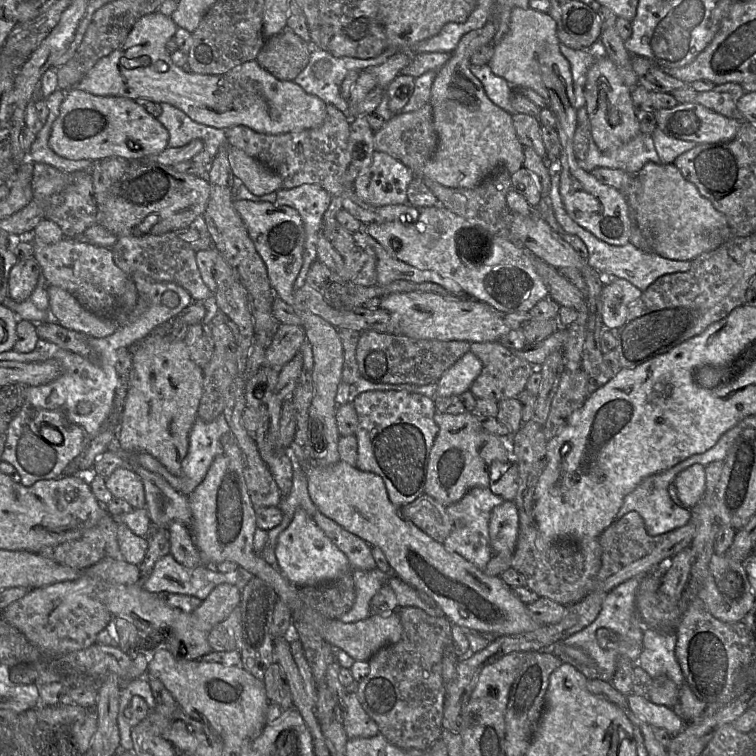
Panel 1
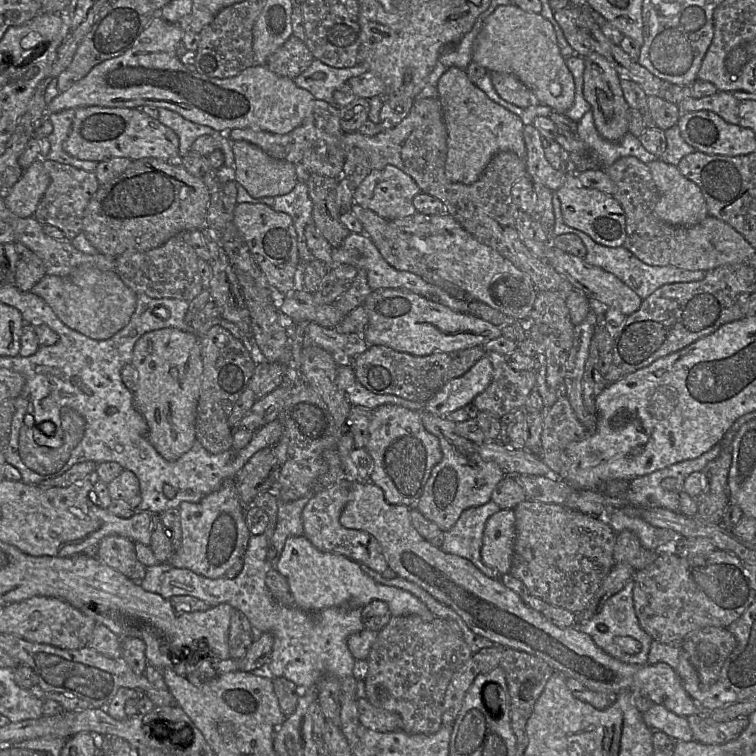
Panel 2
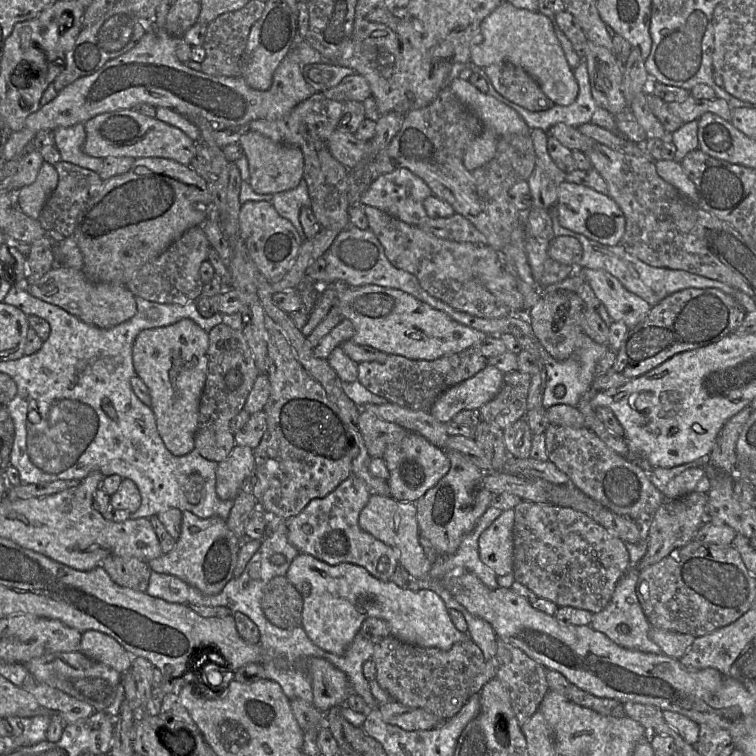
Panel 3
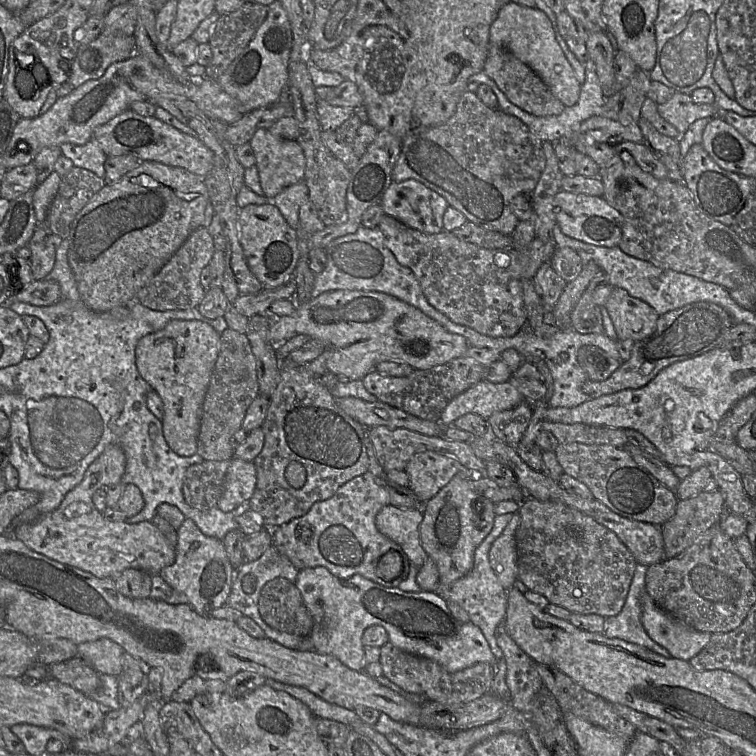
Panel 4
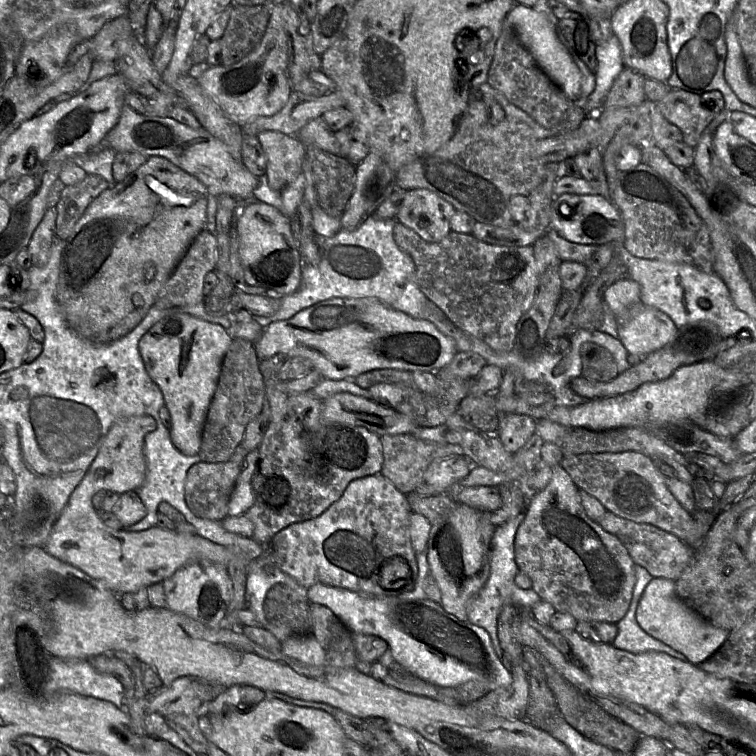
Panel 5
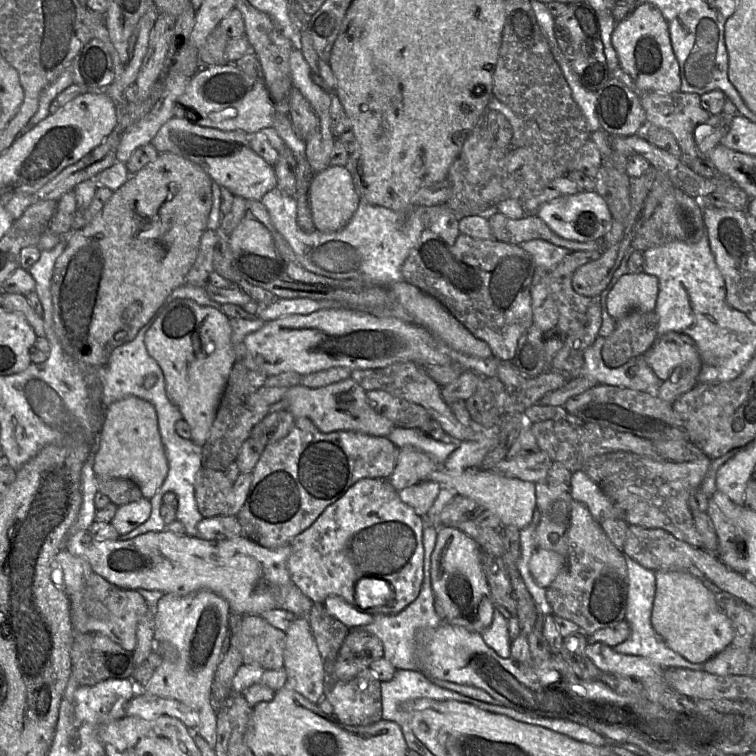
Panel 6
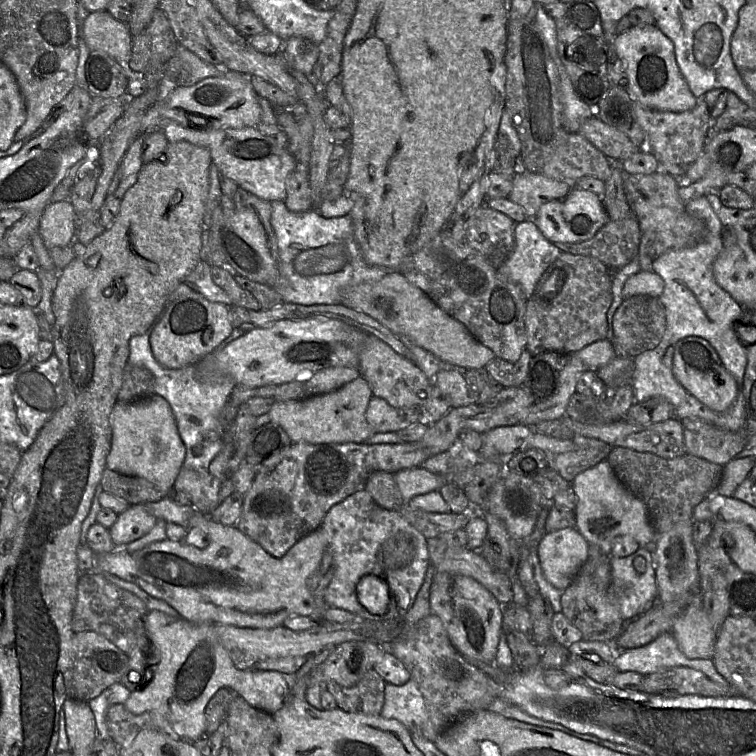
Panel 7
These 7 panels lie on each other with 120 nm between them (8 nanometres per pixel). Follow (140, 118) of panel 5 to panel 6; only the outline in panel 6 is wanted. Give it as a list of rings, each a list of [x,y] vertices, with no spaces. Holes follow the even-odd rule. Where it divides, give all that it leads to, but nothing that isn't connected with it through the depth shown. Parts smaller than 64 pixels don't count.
[[[172,117],[150,143],[160,154],[170,152],[198,164],[213,182],[245,200],[260,201],[267,192],[277,187],[274,167],[252,150],[248,134],[242,131],[222,131]]]

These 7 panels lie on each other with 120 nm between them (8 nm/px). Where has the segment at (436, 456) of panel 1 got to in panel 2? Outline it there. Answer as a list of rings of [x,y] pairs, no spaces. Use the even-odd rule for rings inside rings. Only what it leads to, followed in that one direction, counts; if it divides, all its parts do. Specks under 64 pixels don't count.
[[[424,409],[419,414],[424,428],[438,438],[442,458],[432,469],[422,495],[414,506],[446,533],[455,525],[463,511],[491,500],[494,488],[505,473],[496,463],[480,456],[477,444],[457,433],[455,422]]]

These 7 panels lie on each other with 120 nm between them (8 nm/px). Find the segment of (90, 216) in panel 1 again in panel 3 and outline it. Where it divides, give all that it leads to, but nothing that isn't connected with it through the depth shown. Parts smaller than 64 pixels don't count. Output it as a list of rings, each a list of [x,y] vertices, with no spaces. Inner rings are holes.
[[[60,161],[53,166],[58,172],[57,187],[47,199],[38,221],[45,231],[55,230],[66,238],[73,236],[81,208],[98,192],[104,181],[98,173],[70,162]]]

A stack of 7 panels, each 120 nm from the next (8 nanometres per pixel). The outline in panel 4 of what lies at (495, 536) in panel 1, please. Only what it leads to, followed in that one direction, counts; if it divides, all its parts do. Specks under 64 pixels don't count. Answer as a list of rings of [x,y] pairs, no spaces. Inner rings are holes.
[[[518,513],[513,514],[502,534],[489,550],[489,562],[502,586],[509,591],[517,578],[517,551],[515,532],[520,523]]]

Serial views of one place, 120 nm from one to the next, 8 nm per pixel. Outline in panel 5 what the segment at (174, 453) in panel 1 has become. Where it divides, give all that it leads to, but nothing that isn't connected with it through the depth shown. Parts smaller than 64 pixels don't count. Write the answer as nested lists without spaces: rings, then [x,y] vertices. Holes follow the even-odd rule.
[[[185,313],[165,316],[139,341],[139,352],[151,379],[159,386],[172,426],[170,437],[183,455],[197,455],[203,426],[215,393],[226,351],[232,342],[227,330]]]

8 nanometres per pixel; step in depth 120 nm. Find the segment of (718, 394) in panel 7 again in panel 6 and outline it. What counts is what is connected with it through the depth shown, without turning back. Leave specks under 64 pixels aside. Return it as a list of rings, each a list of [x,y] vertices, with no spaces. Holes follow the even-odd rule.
[[[673,331],[657,337],[643,356],[661,381],[668,380],[677,367],[697,369],[700,373],[703,366],[695,342],[689,336]]]

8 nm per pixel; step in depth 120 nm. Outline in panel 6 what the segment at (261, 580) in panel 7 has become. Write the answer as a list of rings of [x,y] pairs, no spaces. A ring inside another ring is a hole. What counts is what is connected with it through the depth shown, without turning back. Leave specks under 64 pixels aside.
[[[88,529],[71,533],[65,549],[86,559],[95,573],[120,588],[159,590],[181,596],[209,590],[226,600],[231,613],[243,617],[261,616],[266,611],[279,608],[282,588],[293,583],[288,570],[290,544],[269,549],[244,535],[203,540],[165,529],[128,540],[98,540]]]

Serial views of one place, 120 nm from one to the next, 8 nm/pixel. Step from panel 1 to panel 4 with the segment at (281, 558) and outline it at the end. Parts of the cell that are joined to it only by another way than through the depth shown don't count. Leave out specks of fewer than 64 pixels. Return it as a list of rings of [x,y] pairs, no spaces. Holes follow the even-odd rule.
[[[321,566],[300,570],[294,584],[299,589],[313,619],[313,627],[308,637],[313,643],[314,651],[332,655],[352,670],[365,672],[368,664],[365,661],[362,636],[364,631],[372,625],[382,626],[388,634],[389,641],[397,648],[434,660],[449,673],[461,671],[481,662],[491,665],[496,663],[496,657],[481,629],[470,621],[457,620],[451,613],[446,600],[437,592],[425,590],[405,592],[397,587],[384,587],[359,574],[348,579],[341,579]]]

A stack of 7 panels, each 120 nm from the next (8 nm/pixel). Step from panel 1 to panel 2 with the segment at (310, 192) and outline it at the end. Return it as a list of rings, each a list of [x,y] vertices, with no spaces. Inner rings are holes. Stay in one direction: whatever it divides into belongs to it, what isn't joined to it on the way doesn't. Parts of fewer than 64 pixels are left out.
[[[298,182],[294,189],[288,194],[262,198],[253,198],[247,190],[239,184],[237,203],[263,203],[273,207],[275,211],[290,215],[298,238],[300,268],[302,265],[306,265],[314,259],[305,238],[305,227],[313,222],[313,202],[309,196],[306,183]]]

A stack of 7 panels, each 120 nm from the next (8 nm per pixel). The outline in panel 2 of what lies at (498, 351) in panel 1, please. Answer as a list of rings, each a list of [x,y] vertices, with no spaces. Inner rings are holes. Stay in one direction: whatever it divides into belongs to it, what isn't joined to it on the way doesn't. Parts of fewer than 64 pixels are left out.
[[[486,352],[493,367],[490,385],[473,401],[478,411],[495,414],[500,419],[515,409],[523,408],[536,387],[534,370],[514,370],[506,362],[505,355]]]

